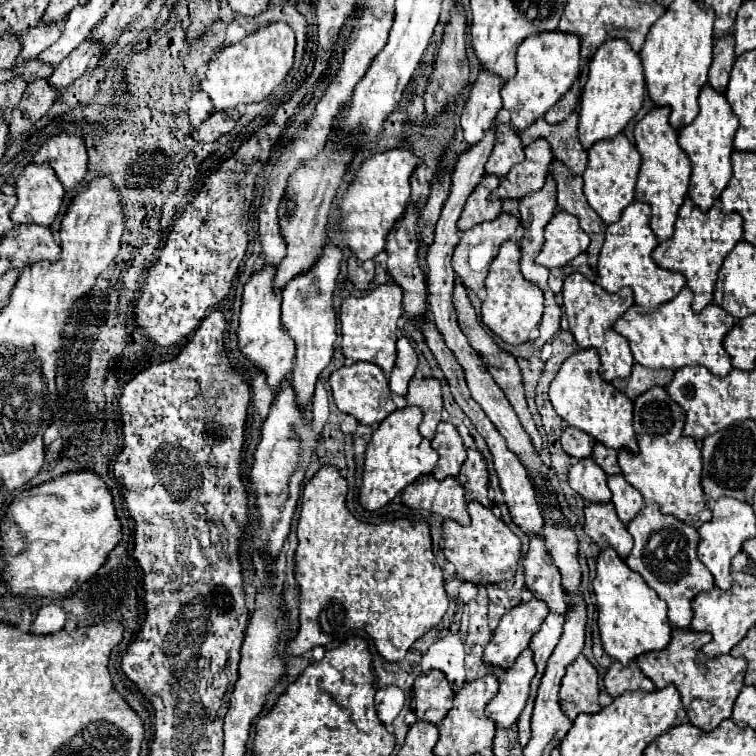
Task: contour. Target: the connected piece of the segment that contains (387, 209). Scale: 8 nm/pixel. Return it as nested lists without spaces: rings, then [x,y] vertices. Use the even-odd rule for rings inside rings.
[[[393,148],[385,152],[371,154],[361,168],[355,174],[355,180],[349,184],[347,192],[343,194],[339,208],[341,208],[341,220],[339,230],[341,238],[347,248],[351,248],[357,256],[357,260],[363,264],[365,260],[377,256],[385,248],[385,236],[389,234],[389,228],[403,216],[409,196],[411,196],[411,184],[409,178],[415,170],[419,160],[407,150],[407,148]]]

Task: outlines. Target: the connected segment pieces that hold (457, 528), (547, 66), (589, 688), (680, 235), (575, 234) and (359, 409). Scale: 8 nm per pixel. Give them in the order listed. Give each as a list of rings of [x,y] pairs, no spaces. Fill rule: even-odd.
[[[471,502],[467,506],[471,524],[461,526],[455,520],[447,518],[443,522],[443,554],[455,566],[455,574],[471,582],[475,586],[497,584],[501,580],[509,580],[517,570],[517,560],[521,556],[521,540],[507,528],[507,524],[493,516],[489,508],[479,502]]]
[[[541,32],[529,36],[517,48],[517,74],[503,84],[503,108],[511,112],[511,126],[523,130],[531,126],[571,88],[573,80],[579,76],[579,36],[565,32]]]
[[[581,654],[573,664],[569,664],[561,680],[561,708],[569,720],[579,714],[595,714],[599,710],[599,674],[591,662]]]
[[[685,198],[683,206],[679,208],[679,216],[675,222],[675,232],[669,240],[659,242],[653,250],[651,258],[657,266],[681,272],[687,280],[687,288],[693,292],[693,312],[701,312],[713,300],[713,288],[717,280],[717,272],[725,260],[725,256],[733,250],[733,246],[743,238],[743,224],[741,216],[737,214],[723,214],[721,204],[713,204],[713,208],[703,214],[699,208],[693,208],[691,200]]]
[[[559,210],[545,228],[545,244],[535,262],[549,270],[563,268],[569,260],[585,252],[587,246],[589,236],[581,230],[579,220]]]
[[[353,362],[349,366],[341,366],[339,370],[335,370],[329,378],[331,390],[333,390],[333,400],[337,404],[337,408],[345,414],[355,416],[361,424],[373,426],[375,422],[383,422],[393,410],[397,410],[397,406],[393,404],[393,398],[389,394],[389,382],[385,378],[385,374],[381,372],[381,368],[377,368],[375,364],[369,362]]]

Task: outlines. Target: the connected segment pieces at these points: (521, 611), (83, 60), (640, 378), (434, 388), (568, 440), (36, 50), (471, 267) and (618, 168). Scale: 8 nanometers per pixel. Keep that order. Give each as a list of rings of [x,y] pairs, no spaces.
[[[539,600],[511,608],[511,612],[501,618],[497,630],[493,632],[493,638],[483,652],[483,662],[507,670],[529,646],[533,634],[537,634],[547,614],[549,608],[545,608],[545,604]]]
[[[87,38],[79,48],[75,48],[53,72],[53,76],[49,78],[49,84],[53,88],[57,88],[57,92],[61,92],[63,88],[67,88],[69,84],[73,84],[93,60],[99,60],[103,52],[103,46],[93,42],[91,38]]]
[[[633,364],[633,372],[629,378],[615,380],[613,386],[623,392],[627,398],[635,400],[643,392],[647,392],[653,386],[667,386],[667,382],[673,378],[673,370],[651,370],[641,364]]]
[[[413,378],[409,382],[407,394],[405,394],[407,406],[417,406],[423,410],[423,422],[419,426],[419,432],[423,438],[433,440],[435,428],[441,422],[441,384],[435,378]]]
[[[569,426],[561,434],[561,446],[563,446],[563,450],[569,456],[579,458],[579,460],[591,456],[593,444],[595,444],[595,440],[589,440],[589,436],[585,436],[583,432],[577,432],[575,428],[569,428]]]
[[[39,24],[35,28],[31,28],[23,42],[21,42],[21,54],[19,60],[29,60],[29,58],[37,58],[45,48],[49,48],[53,42],[57,42],[57,38],[61,36],[59,26],[57,24]]]
[[[503,212],[495,220],[475,224],[471,230],[461,234],[461,240],[459,240],[459,244],[457,244],[455,252],[453,252],[453,270],[463,280],[465,288],[469,288],[473,292],[479,292],[485,286],[485,278],[487,278],[487,272],[489,272],[491,260],[497,256],[499,246],[505,240],[511,238],[511,234],[517,230],[517,226],[519,226],[519,220],[515,216]]]
[[[617,134],[613,140],[605,140],[589,148],[589,162],[583,174],[583,180],[585,180],[583,190],[589,206],[601,216],[605,224],[617,222],[623,208],[633,202],[639,166],[641,166],[641,156],[637,148],[625,138],[625,134]]]

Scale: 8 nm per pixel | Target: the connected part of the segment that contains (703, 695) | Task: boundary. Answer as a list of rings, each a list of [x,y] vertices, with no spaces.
[[[673,630],[673,638],[667,648],[659,652],[647,652],[637,658],[639,668],[643,674],[653,680],[655,688],[661,690],[669,684],[673,684],[679,690],[683,708],[687,712],[689,724],[697,726],[703,732],[711,732],[719,722],[727,720],[731,716],[731,708],[735,704],[737,694],[743,688],[743,676],[745,676],[745,658],[733,658],[729,654],[707,658],[701,650],[703,644],[709,642],[707,632],[677,632]]]

